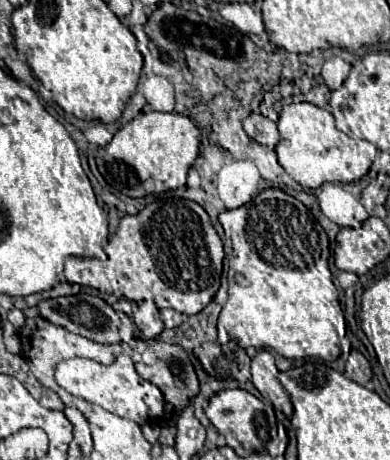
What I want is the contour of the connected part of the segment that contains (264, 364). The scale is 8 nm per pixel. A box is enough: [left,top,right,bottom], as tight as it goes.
[250,351,294,419]

